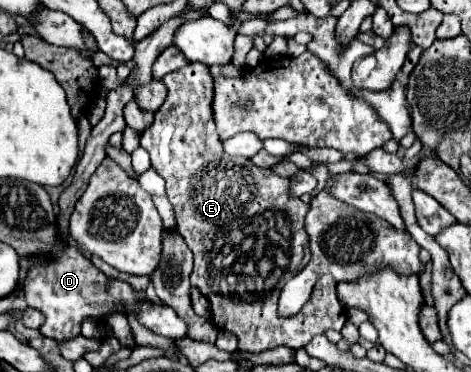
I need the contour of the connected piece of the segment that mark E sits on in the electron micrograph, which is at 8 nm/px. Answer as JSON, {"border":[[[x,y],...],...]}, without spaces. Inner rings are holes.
{"border":[[[188,63],[188,67],[168,73],[162,81],[168,87],[168,97],[156,111],[154,123],[142,133],[140,145],[150,153],[154,171],[158,171],[158,175],[166,181],[166,193],[176,211],[178,233],[194,253],[194,271],[190,281],[192,287],[198,287],[208,297],[214,325],[236,335],[238,351],[252,353],[260,353],[278,345],[300,349],[314,335],[322,335],[328,329],[340,331],[346,323],[346,311],[338,301],[337,282],[331,275],[321,278],[321,283],[317,283],[312,291],[312,294],[318,295],[314,295],[314,299],[309,300],[298,315],[278,315],[280,289],[290,277],[294,277],[294,273],[300,273],[310,259],[308,235],[304,231],[304,217],[310,205],[288,195],[288,177],[272,175],[270,169],[256,167],[250,159],[244,159],[244,165],[238,161],[220,161],[224,157],[224,149],[212,119],[214,83],[208,73],[208,65]]]}

